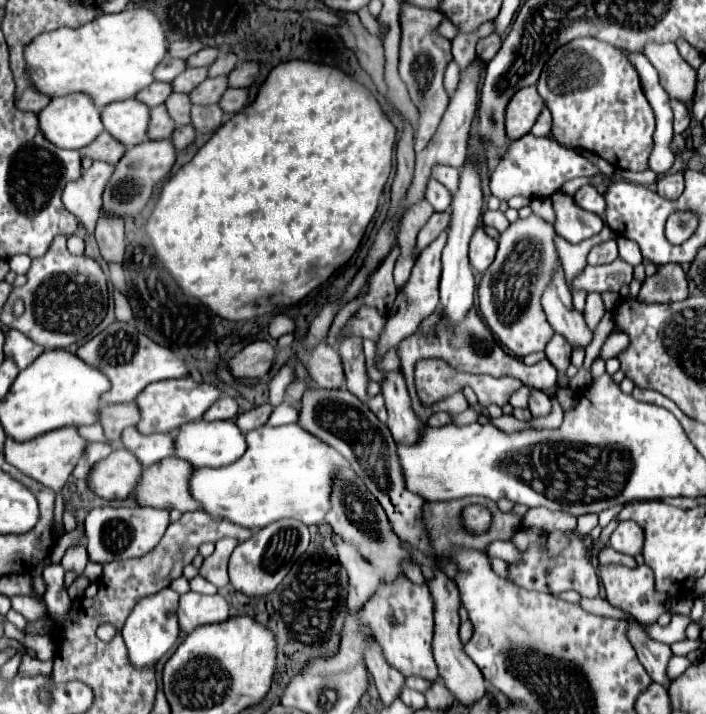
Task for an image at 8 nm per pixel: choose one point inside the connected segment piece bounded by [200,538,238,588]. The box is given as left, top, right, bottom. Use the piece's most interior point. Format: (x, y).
(215, 568)

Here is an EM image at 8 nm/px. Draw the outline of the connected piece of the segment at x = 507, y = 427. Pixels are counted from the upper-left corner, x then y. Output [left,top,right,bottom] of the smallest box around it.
[490,416,528,432]

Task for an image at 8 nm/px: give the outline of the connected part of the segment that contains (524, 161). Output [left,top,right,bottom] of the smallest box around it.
[490,134,598,200]

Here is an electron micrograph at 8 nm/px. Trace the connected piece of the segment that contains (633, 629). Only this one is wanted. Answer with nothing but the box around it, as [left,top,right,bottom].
[626,616,672,684]

